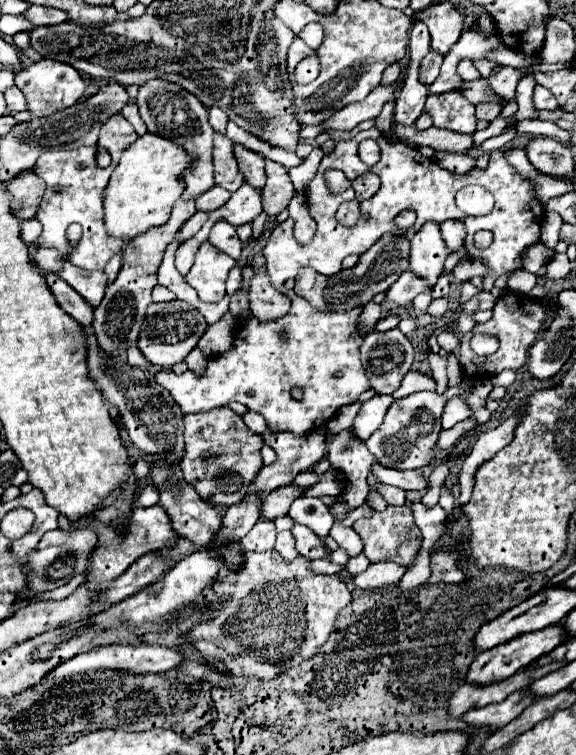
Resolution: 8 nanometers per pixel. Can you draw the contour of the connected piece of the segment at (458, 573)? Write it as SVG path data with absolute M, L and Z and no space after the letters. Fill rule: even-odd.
M448 550L434 552L430 556L430 568L432 568L432 576L426 584L436 584L436 582L458 584L464 580L462 568L456 566L456 554L454 552L448 552Z

